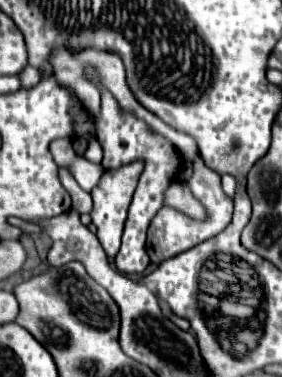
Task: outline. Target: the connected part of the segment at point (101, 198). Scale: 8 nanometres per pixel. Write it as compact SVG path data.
M142 162L126 164L120 170L106 170L104 176L102 176L102 180L98 182L98 186L92 190L94 210L92 210L90 216L92 216L94 226L98 228L96 236L98 236L102 248L106 250L106 254L110 258L114 258L118 254L118 250L120 250L120 236L122 236L126 212L128 212L128 206L130 206L130 200L132 200L132 194L136 190L136 184L138 184L138 178L140 178L142 170L144 170Z

